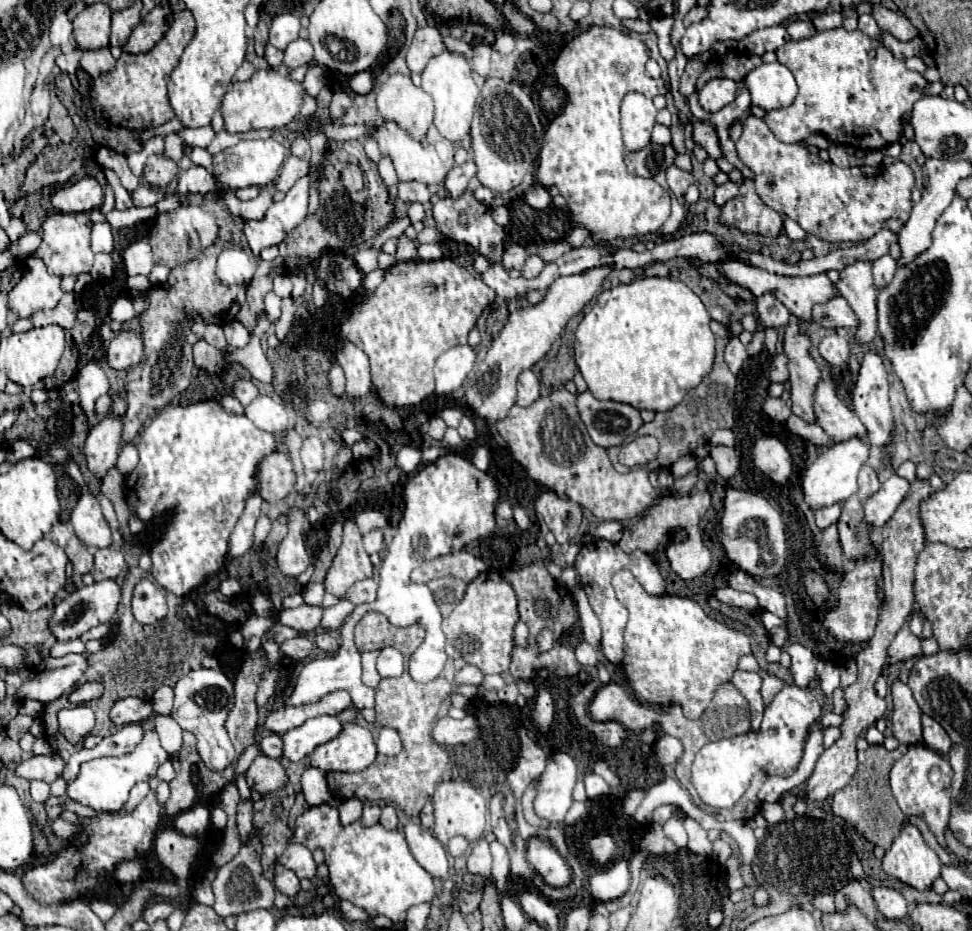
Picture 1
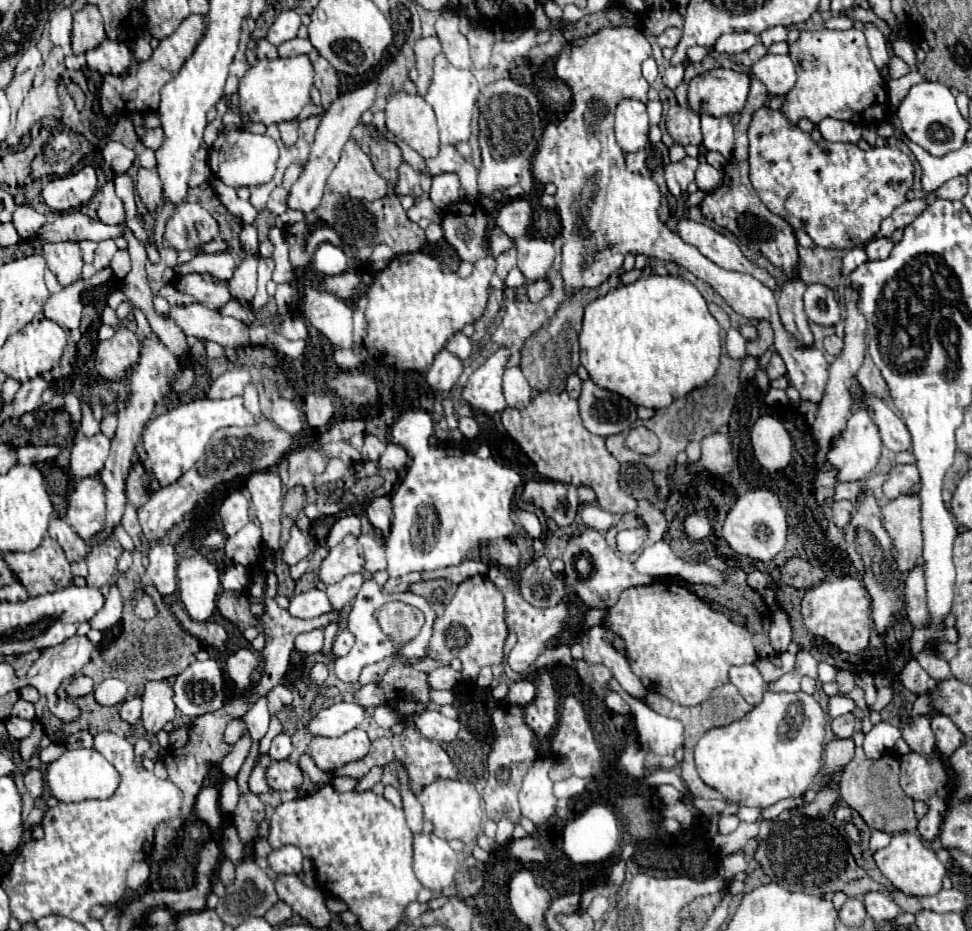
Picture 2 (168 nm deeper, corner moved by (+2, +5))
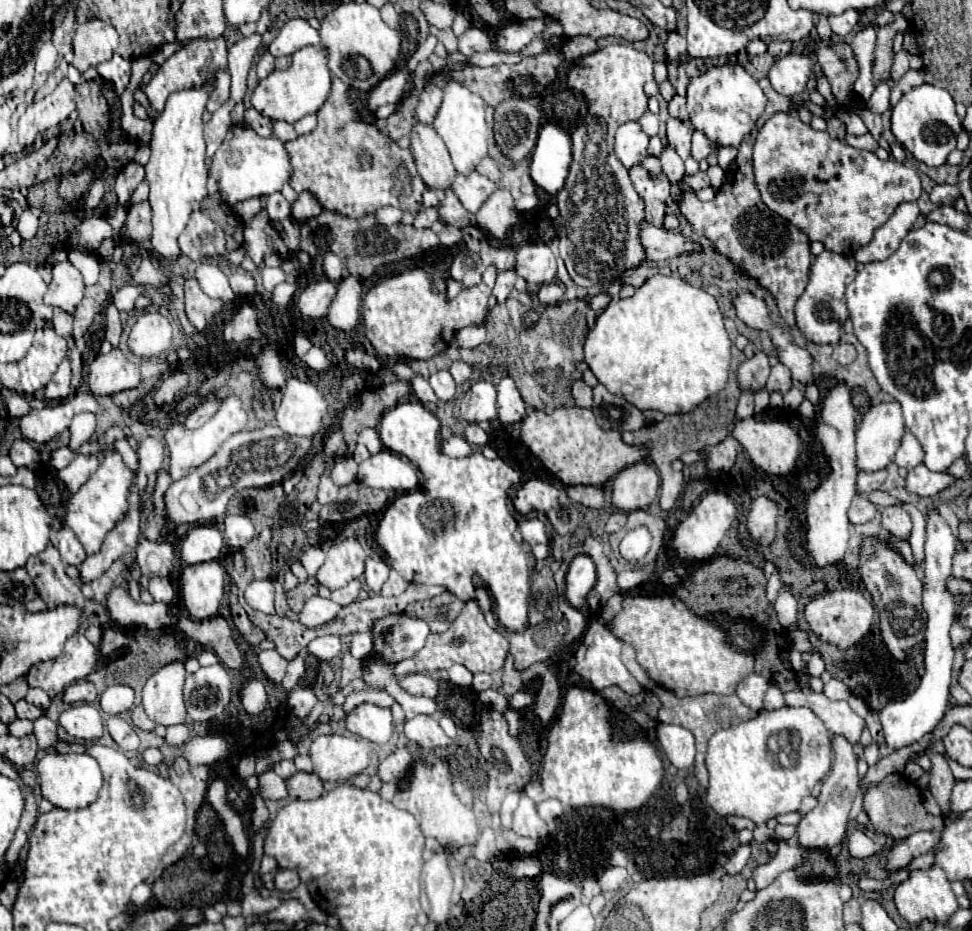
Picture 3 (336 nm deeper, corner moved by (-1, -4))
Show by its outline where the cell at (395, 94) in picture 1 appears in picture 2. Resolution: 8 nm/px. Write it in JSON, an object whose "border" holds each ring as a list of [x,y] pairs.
{"border":[[[403,91],[393,93],[389,97],[389,103],[385,107],[387,113],[387,129],[401,141],[405,141],[411,149],[415,149],[421,157],[429,159],[433,155],[437,155],[439,151],[439,135],[437,135],[437,121],[435,121],[435,113],[429,107],[429,103],[419,97],[419,95],[407,95]]]}

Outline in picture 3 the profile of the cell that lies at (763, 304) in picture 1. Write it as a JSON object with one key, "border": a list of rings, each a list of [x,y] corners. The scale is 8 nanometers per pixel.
{"border":[[[758,350],[750,360],[746,360],[738,368],[738,384],[740,384],[740,388],[758,390],[758,388],[762,388],[766,384],[768,374],[770,374],[768,354],[764,354],[762,350]]]}

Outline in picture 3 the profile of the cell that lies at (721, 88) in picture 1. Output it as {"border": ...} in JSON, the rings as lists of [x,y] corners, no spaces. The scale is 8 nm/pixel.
{"border":[[[738,64],[710,68],[704,76],[696,76],[688,84],[688,114],[696,130],[722,146],[740,146],[744,136],[754,128],[758,116],[764,112],[766,96],[758,82]]]}

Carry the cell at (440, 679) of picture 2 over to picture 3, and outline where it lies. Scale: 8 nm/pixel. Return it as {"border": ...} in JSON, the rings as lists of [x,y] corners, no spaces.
{"border":[[[408,674],[404,678],[400,678],[400,686],[416,696],[428,696],[428,698],[436,698],[438,694],[438,680],[434,680],[430,674]]]}

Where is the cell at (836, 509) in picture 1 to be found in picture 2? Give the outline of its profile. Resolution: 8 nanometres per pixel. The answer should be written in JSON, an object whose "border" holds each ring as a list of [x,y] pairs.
{"border":[[[853,481],[853,483],[839,483],[835,487],[835,501],[841,501],[841,499],[849,499],[849,501],[855,501],[857,495],[861,493],[863,489],[863,483],[861,481]]]}

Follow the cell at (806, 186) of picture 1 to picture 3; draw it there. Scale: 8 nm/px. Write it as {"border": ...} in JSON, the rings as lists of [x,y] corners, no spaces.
{"border":[[[776,112],[758,130],[754,142],[754,176],[762,200],[772,212],[802,230],[810,242],[818,240],[826,250],[844,256],[852,256],[858,248],[866,246],[874,236],[874,230],[884,226],[900,204],[918,200],[922,192],[916,170],[896,160],[880,160],[874,152],[842,144],[830,138],[828,132],[816,132],[808,124],[800,122],[796,112]]]}

